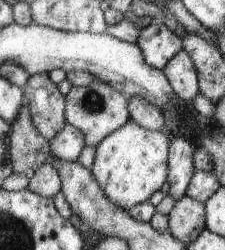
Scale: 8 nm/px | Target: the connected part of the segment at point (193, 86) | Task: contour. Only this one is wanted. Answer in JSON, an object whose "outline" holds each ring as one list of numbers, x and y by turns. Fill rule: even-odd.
{"outline":[[178,51,161,70,174,88,179,101,191,107,192,99,199,93,199,77,188,52]]}

